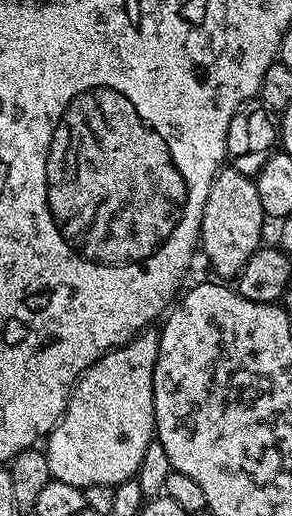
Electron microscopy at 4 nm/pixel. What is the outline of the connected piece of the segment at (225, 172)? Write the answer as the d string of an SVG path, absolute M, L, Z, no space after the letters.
M223 167L214 176L212 186L208 190L208 198L202 215L200 229L200 248L206 251L206 260L214 267L215 277L237 277L244 270L248 258L257 252L262 240L262 207L260 194L256 190L251 177L240 174L235 168Z

